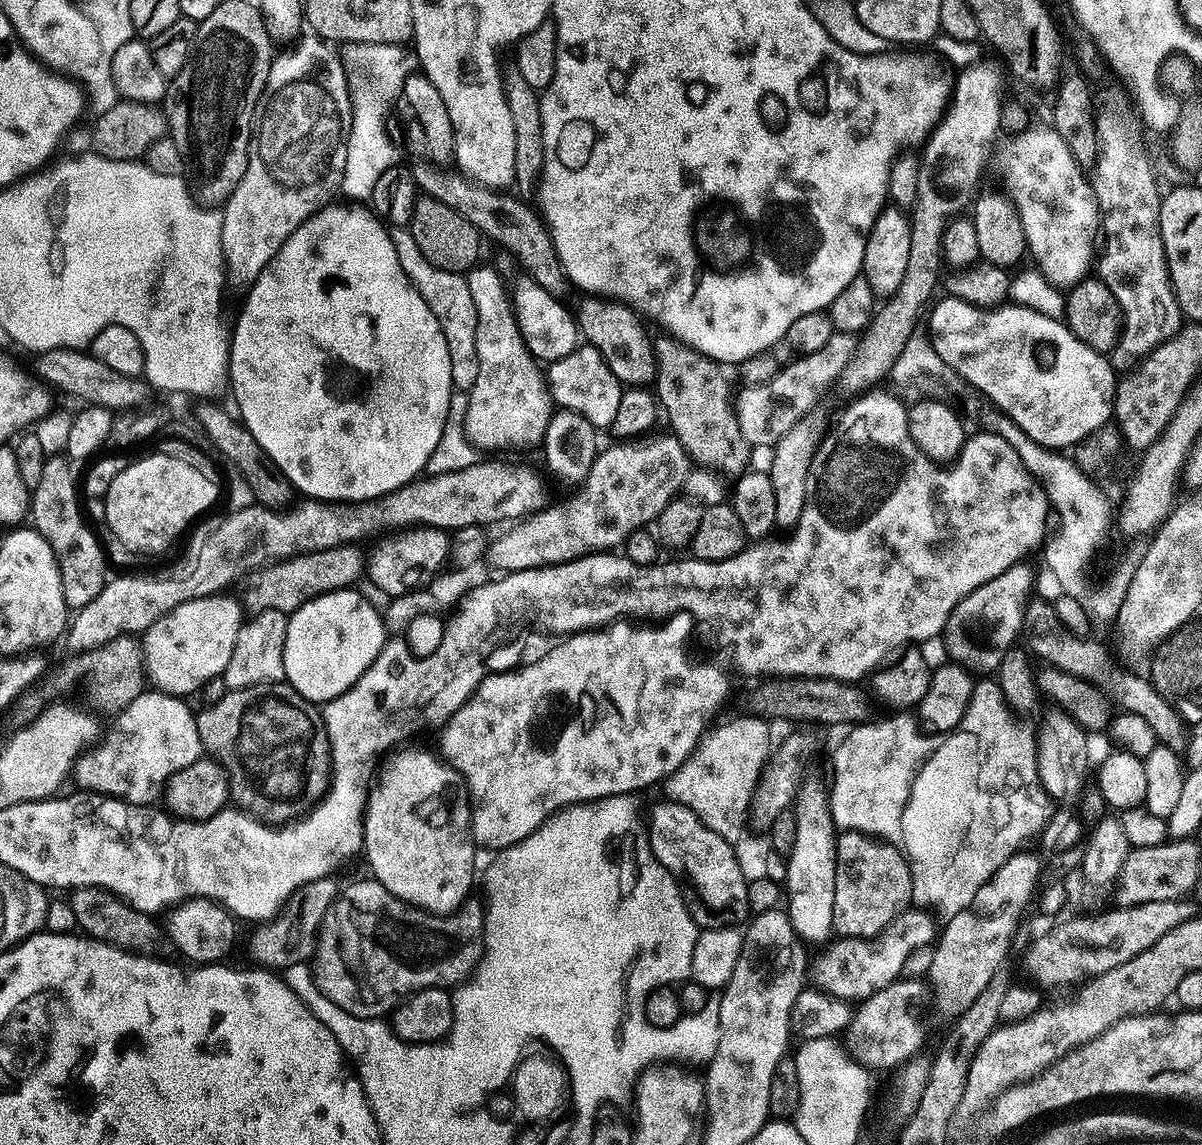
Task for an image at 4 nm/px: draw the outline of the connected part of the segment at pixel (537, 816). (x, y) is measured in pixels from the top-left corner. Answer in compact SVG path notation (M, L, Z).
M676 612L659 626L637 626L632 622L617 622L607 630L577 632L561 639L545 656L537 658L525 668L512 668L509 672L496 672L485 675L484 681L472 691L472 696L443 725L440 736L439 755L452 768L459 772L468 785L468 795L472 801L472 822L470 836L481 849L503 850L522 842L534 830L538 830L555 812L569 808L571 804L585 804L587 800L601 800L607 796L627 796L639 793L639 788L648 788L651 784L667 781L682 762L696 748L700 737L717 719L716 711L724 704L728 696L728 680L720 668L712 664L695 664L684 653L684 643L694 629L694 621L689 612Z

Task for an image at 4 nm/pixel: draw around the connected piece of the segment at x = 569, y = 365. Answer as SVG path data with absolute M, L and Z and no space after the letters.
M581 343L570 354L566 354L566 358L551 361L546 368L546 379L548 391L560 408L569 408L572 412L582 414L582 418L589 420L598 430L611 429L614 413L618 411L618 398L622 398L624 388L592 344Z

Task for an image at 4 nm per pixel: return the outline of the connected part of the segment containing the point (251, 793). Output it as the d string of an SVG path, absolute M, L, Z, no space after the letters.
M287 682L233 688L228 690L220 701L201 708L201 712L195 713L200 746L228 776L228 794L231 803L240 811L255 816L265 824L270 824L270 818L266 817L268 812L274 810L268 810L268 764L294 764L294 758L298 754L306 754L306 746L314 744L316 750L318 730L321 727L322 730L326 730L323 711L311 700L302 698L302 694L298 694L298 690L294 690Z

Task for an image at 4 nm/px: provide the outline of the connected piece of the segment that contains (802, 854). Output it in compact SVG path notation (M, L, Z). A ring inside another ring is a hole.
M805 779L796 793L794 811L797 820L797 841L792 852L787 854L788 879L786 881L786 914L790 918L801 940L827 941L833 935L832 919L834 918L834 870L836 869L836 837L838 829L832 821L832 811L828 805L829 789L820 780Z

